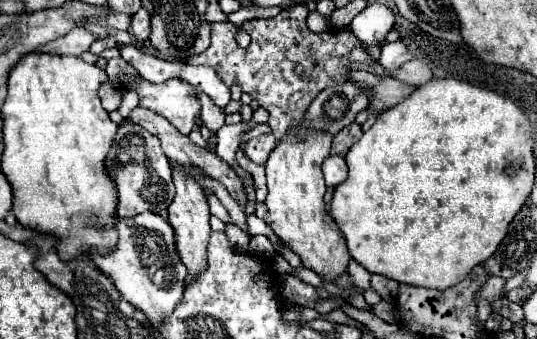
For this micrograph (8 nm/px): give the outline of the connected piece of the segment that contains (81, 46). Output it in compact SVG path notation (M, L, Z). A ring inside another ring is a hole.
M74 27L68 35L42 45L36 51L46 51L46 53L58 53L58 55L76 55L76 53L86 53L90 45L96 41L96 35L84 27Z

